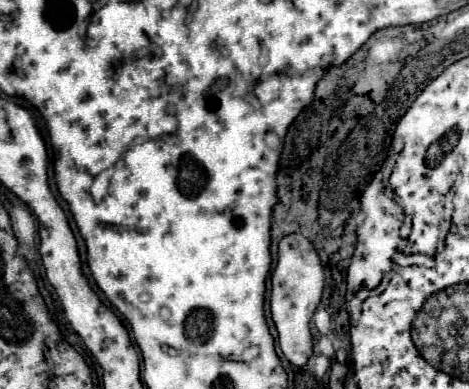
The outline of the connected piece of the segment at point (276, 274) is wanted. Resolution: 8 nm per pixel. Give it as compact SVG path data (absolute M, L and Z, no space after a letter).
M299 233L285 236L279 242L279 256L271 274L271 318L279 332L279 346L285 358L295 366L305 366L311 356L309 320L321 302L325 269L313 244Z

